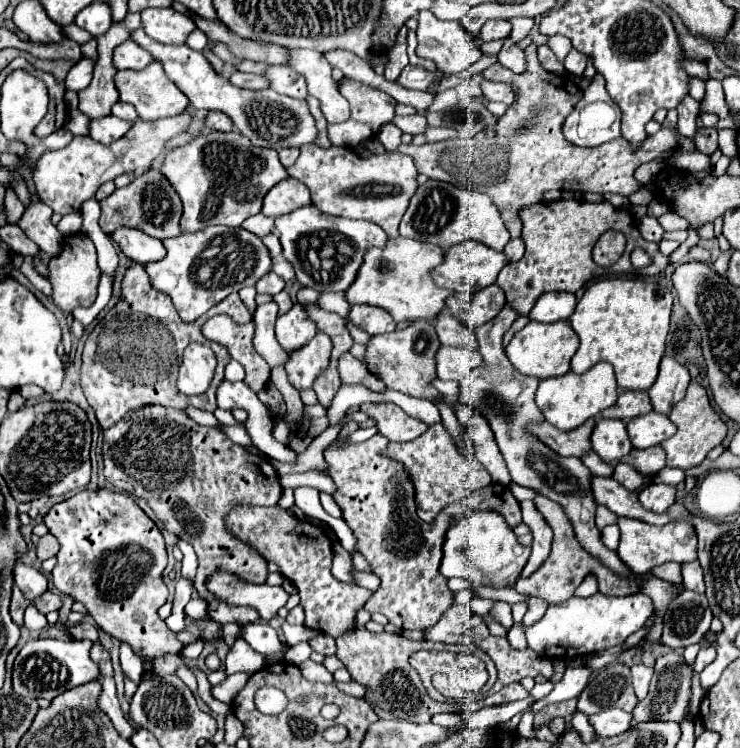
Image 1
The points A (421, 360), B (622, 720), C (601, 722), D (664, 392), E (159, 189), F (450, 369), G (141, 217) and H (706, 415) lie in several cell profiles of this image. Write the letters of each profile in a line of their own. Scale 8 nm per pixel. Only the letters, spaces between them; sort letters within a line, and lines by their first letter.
A
B C
D
E G
F
H

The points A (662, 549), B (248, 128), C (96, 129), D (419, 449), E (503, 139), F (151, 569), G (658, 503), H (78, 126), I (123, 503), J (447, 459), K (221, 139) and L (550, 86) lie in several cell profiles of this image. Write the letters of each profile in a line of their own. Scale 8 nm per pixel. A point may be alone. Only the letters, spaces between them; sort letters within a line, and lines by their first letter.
A
B
C
D J
E L
F I
G
H
K

